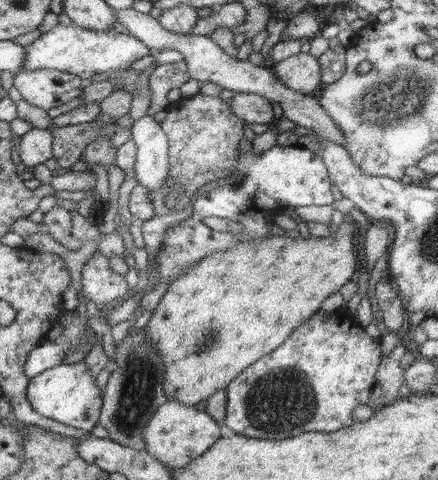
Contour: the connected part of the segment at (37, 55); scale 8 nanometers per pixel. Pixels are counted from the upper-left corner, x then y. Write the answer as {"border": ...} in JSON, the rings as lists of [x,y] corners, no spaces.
{"border":[[[75,23],[64,26],[56,25],[47,33],[43,33],[33,43],[24,47],[22,70],[37,70],[41,68],[49,68],[51,70],[60,70],[73,76],[81,77],[85,82],[89,82],[95,74],[103,72],[111,74],[111,78],[121,78],[121,85],[113,88],[115,90],[123,90],[129,92],[132,98],[137,96],[136,80],[141,71],[133,71],[127,69],[127,66],[139,60],[149,52],[149,47],[145,46],[133,35],[125,35],[115,30],[106,30],[105,32],[97,32],[95,30],[87,30],[81,28]]]}

